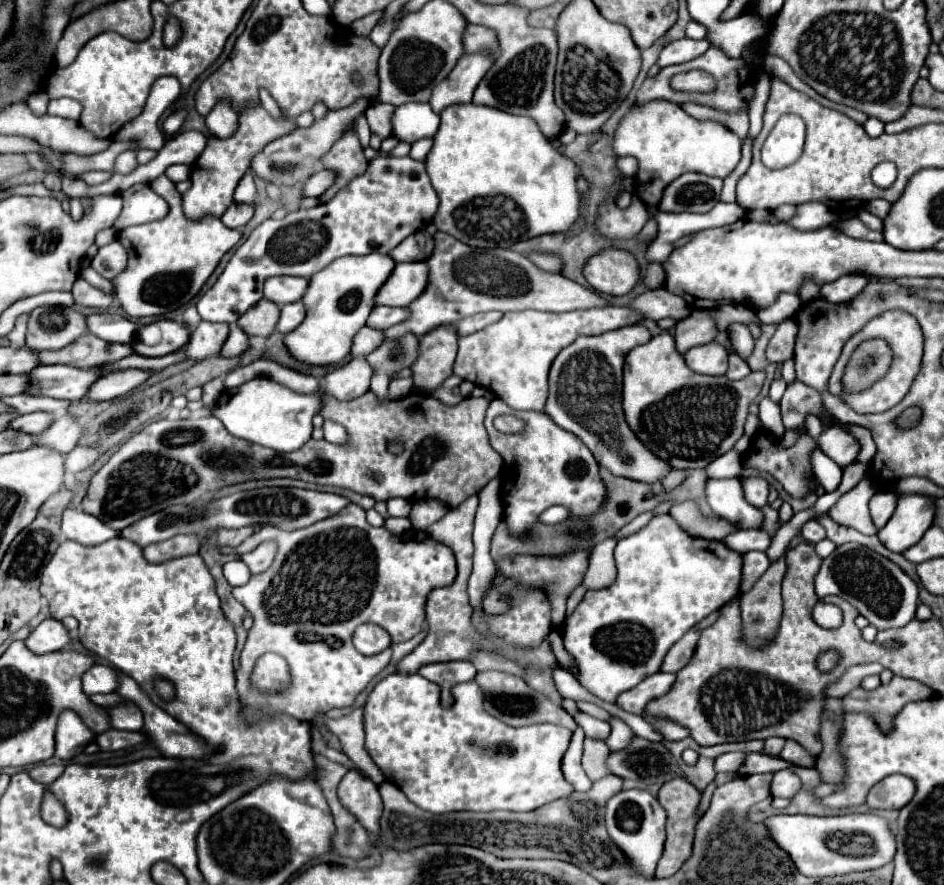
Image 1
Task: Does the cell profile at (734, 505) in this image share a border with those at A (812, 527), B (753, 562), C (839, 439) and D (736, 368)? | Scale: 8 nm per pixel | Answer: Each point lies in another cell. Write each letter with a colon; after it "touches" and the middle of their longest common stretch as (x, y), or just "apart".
A: apart
B: apart
C: apart
D: apart

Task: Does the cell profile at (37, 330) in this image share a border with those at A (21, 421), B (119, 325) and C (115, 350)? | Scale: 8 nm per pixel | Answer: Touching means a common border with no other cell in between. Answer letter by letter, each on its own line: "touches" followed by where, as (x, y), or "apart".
A: apart
B: touches (86, 322)
C: touches (64, 347)

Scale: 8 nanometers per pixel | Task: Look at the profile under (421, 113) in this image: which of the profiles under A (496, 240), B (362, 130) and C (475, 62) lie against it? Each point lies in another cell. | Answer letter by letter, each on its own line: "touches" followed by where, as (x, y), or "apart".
A: touches (438, 126)
B: apart
C: touches (432, 109)

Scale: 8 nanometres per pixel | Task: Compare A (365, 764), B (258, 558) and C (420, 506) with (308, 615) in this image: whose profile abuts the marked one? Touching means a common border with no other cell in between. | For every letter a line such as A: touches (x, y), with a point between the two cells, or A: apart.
A: touches (316, 714)
B: touches (269, 565)
C: touches (418, 529)

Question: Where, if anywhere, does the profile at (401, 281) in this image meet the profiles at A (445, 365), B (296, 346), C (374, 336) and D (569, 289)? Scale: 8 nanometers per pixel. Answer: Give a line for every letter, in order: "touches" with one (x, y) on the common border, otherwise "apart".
A: apart
B: touches (383, 284)
C: apart
D: touches (426, 286)

